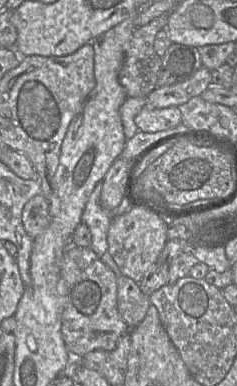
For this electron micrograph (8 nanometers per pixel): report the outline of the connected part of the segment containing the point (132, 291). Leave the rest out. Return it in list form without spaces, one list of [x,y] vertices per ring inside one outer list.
[[[123,274],[117,277],[117,308],[129,329],[143,321],[149,306],[149,297],[143,294],[138,283]]]

